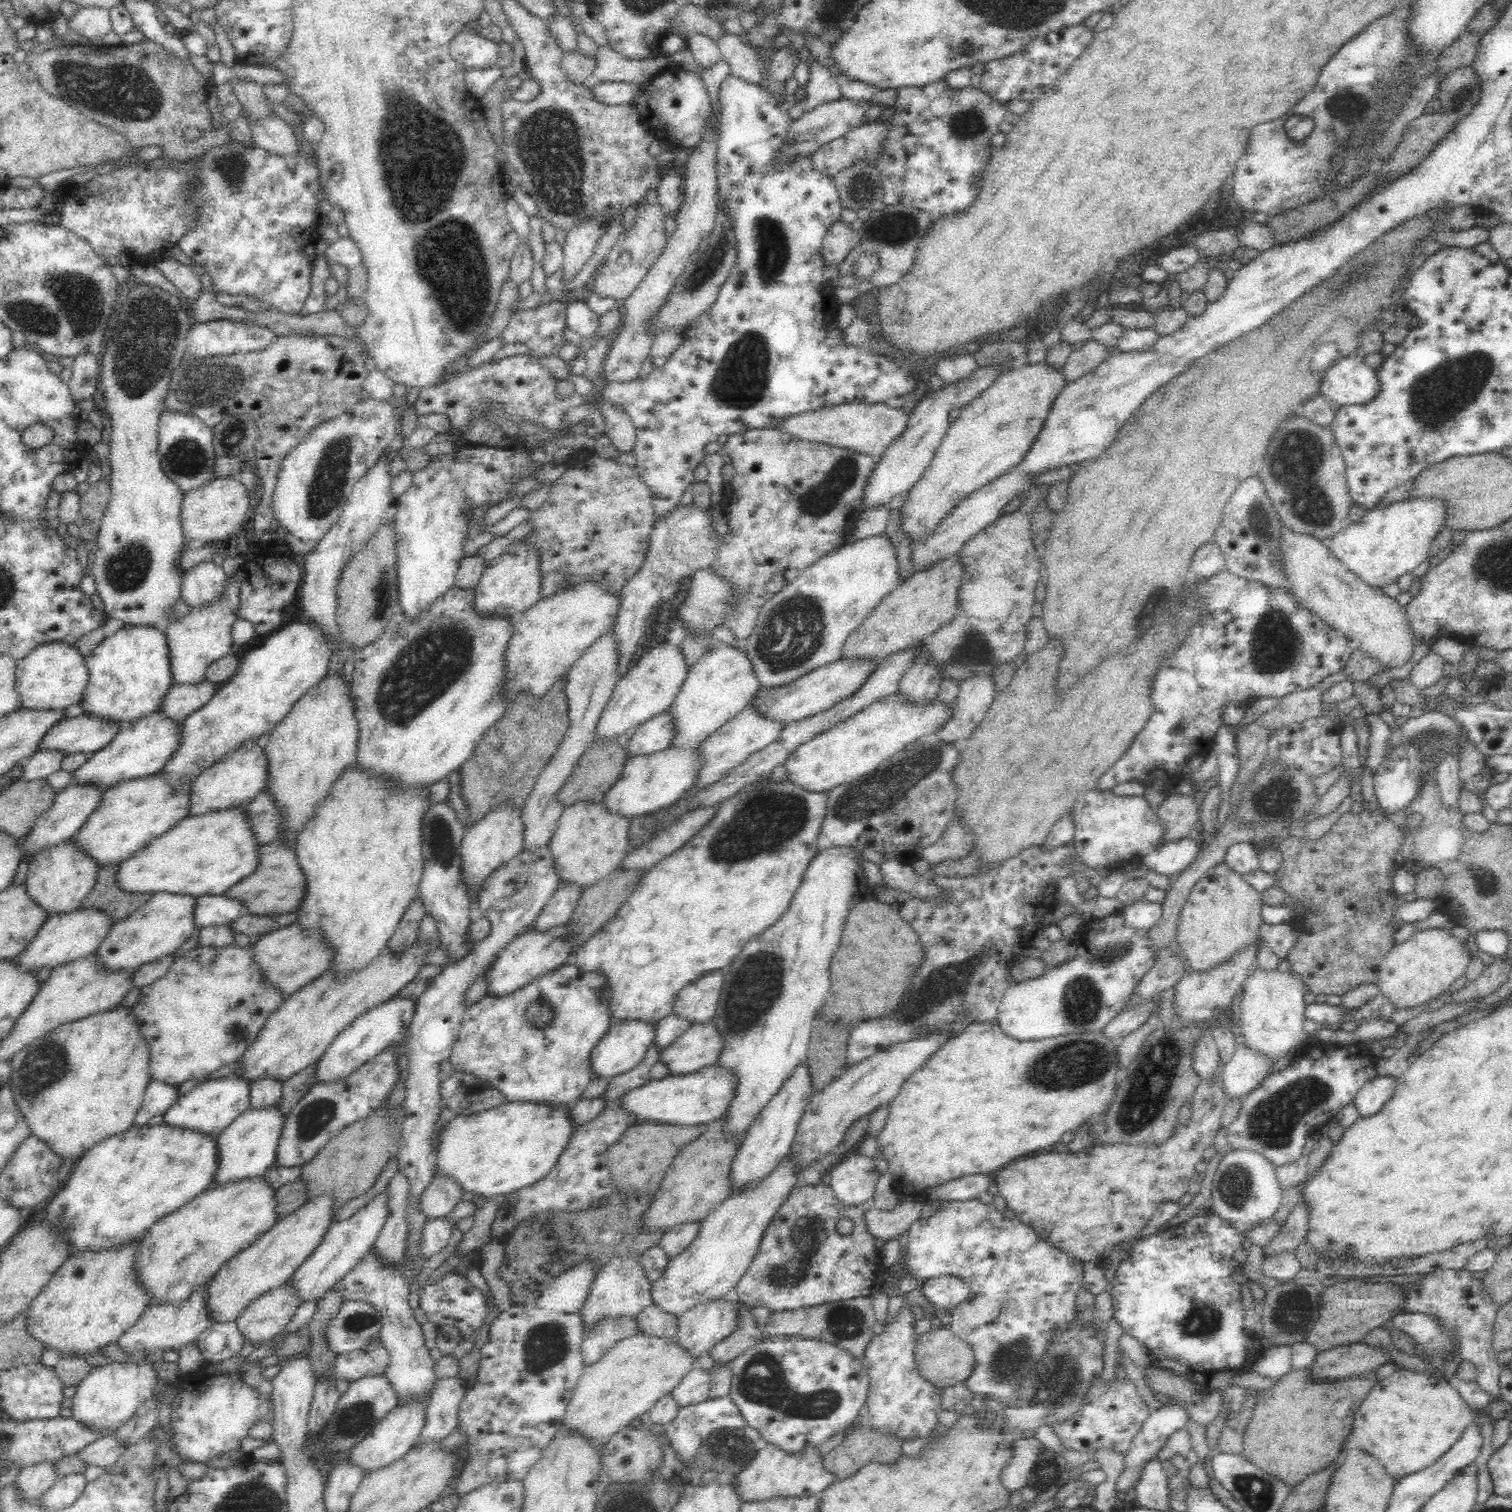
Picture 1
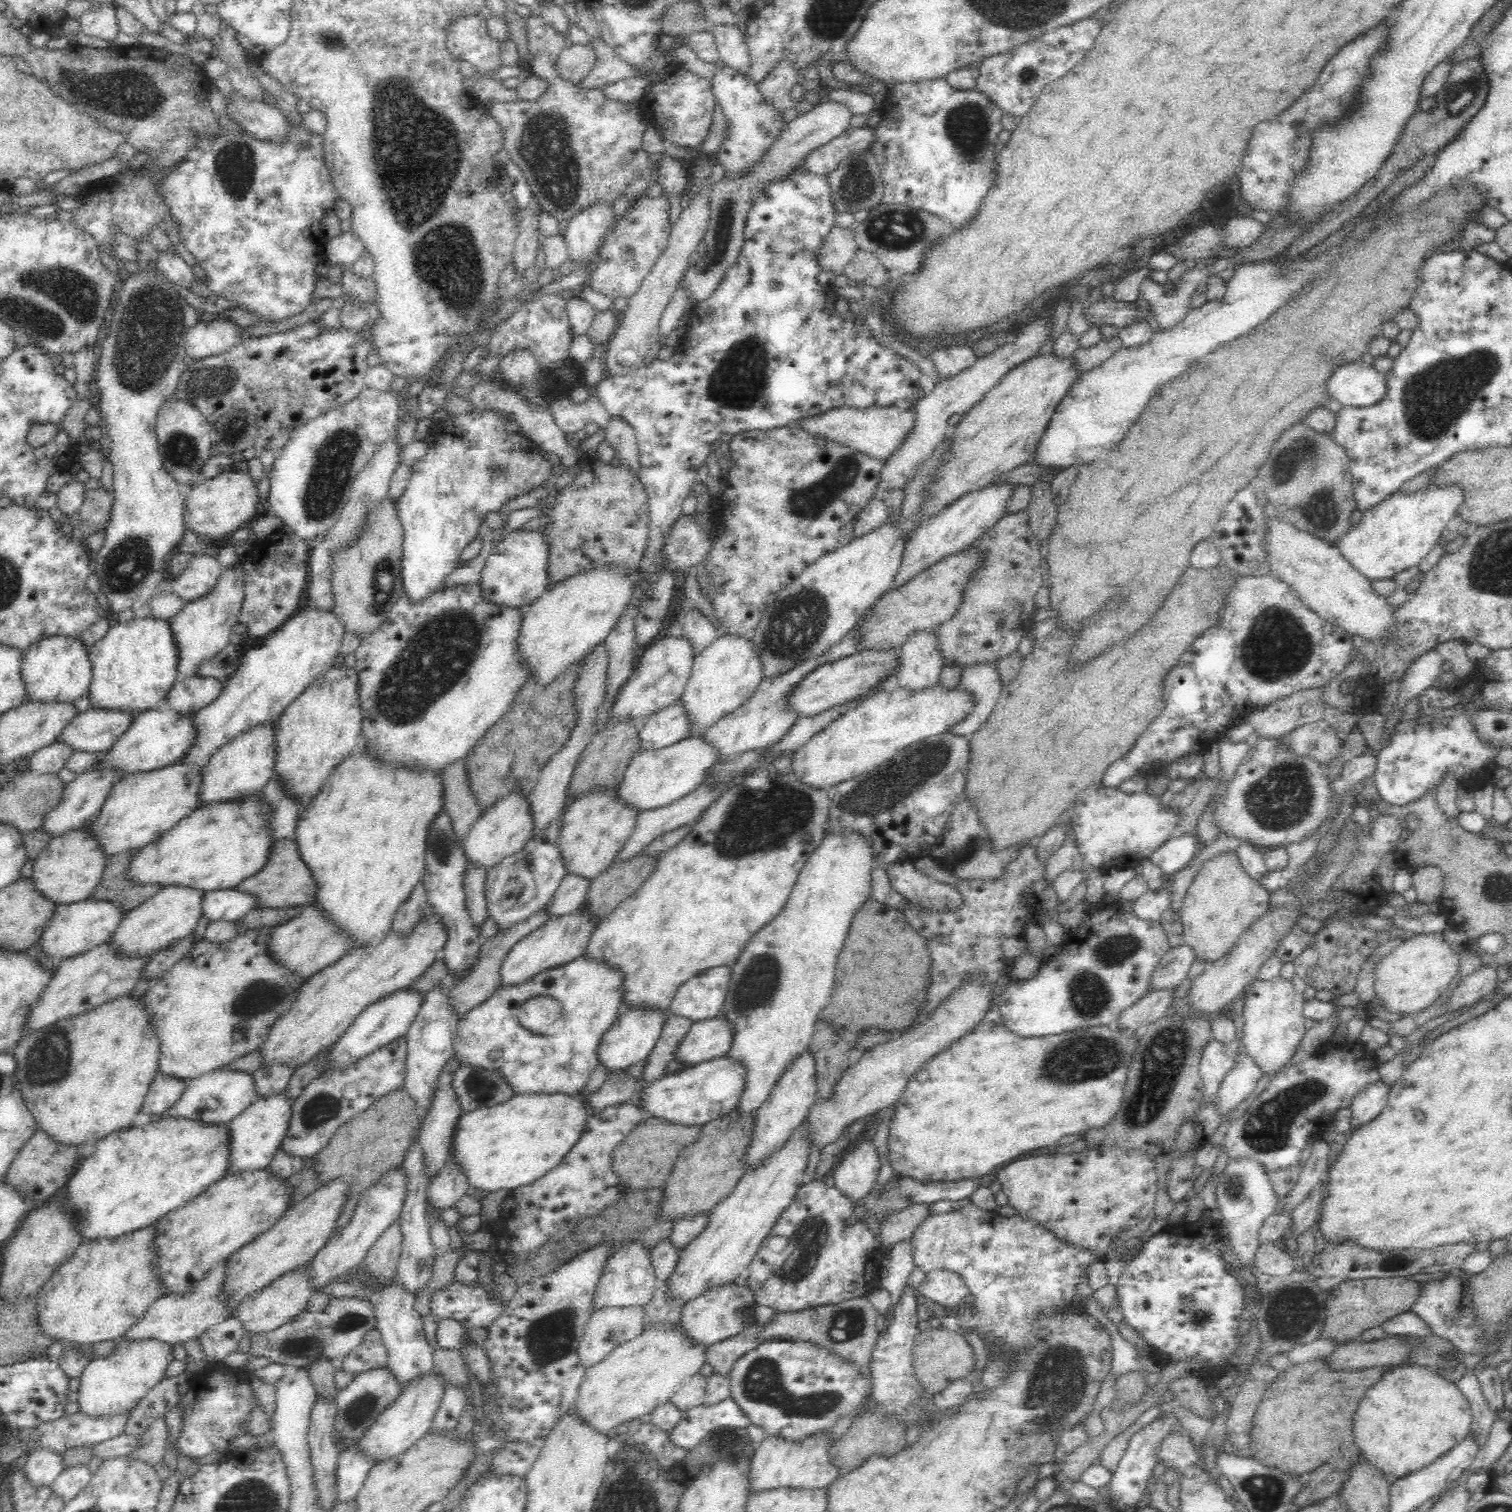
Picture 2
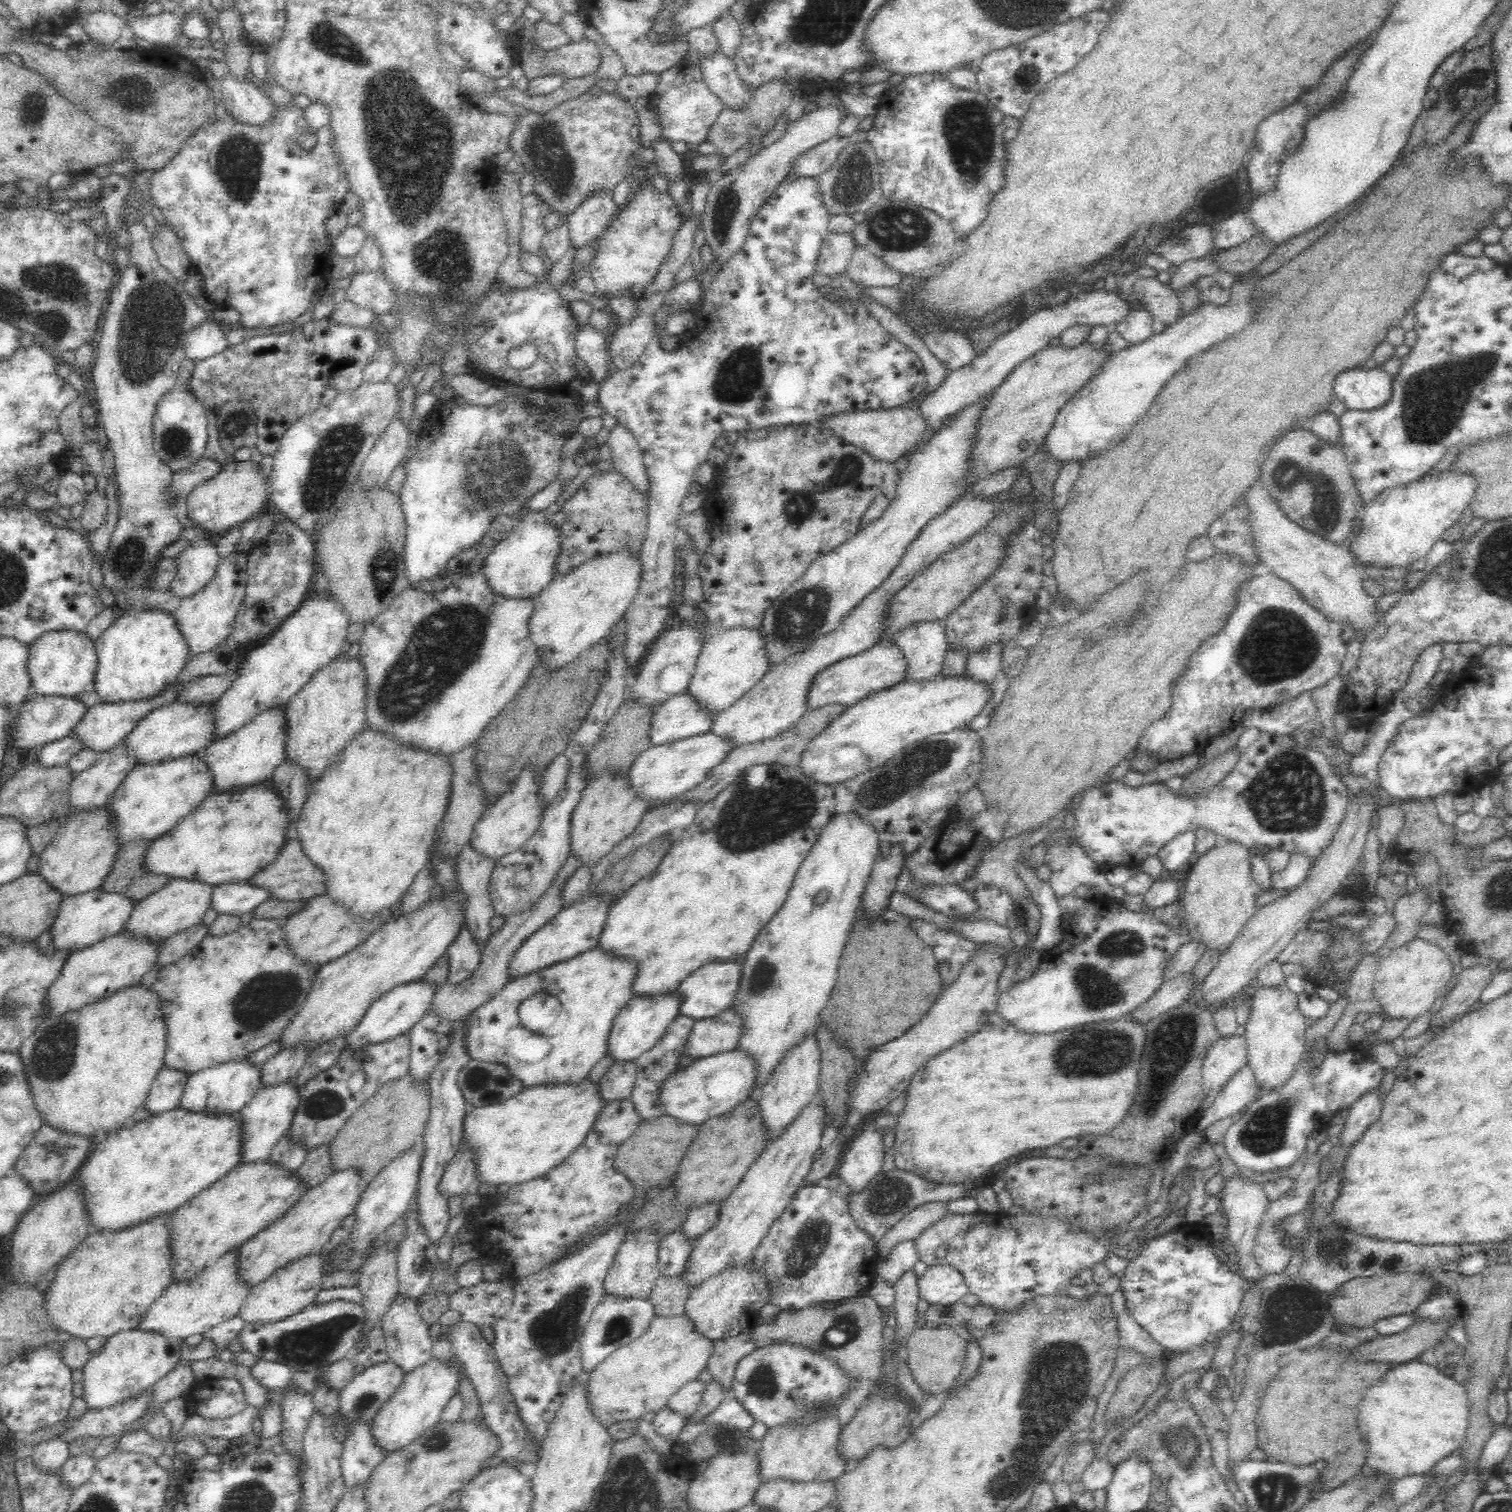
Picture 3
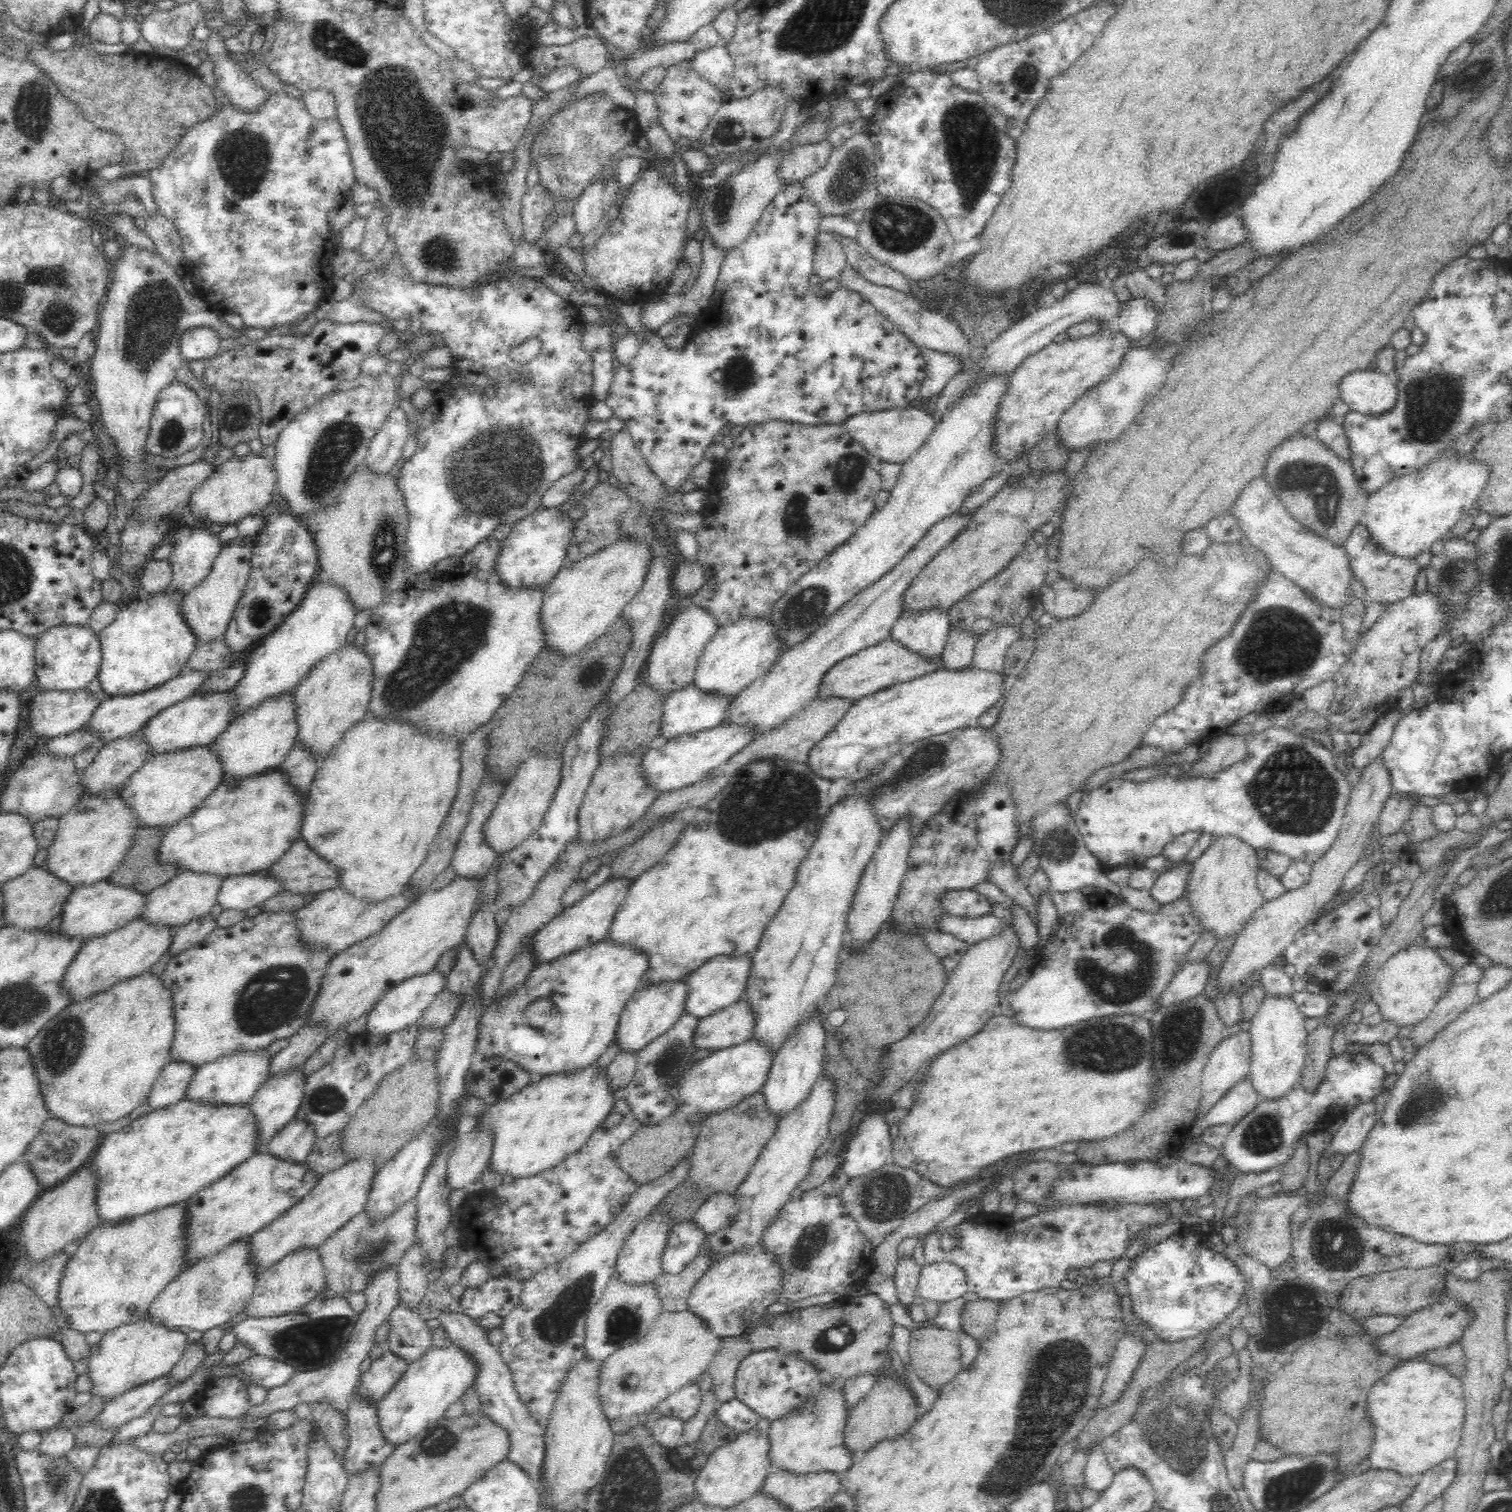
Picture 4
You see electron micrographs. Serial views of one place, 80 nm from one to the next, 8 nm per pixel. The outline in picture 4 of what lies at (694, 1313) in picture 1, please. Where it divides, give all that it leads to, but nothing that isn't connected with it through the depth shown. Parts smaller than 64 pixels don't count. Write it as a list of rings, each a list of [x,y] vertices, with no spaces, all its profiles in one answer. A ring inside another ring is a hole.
[[[760,1242],[740,1247],[720,1257],[697,1281],[688,1300],[691,1312],[698,1314],[723,1340],[748,1335],[757,1330],[767,1316],[768,1306],[778,1303],[784,1289],[784,1265],[772,1249]]]

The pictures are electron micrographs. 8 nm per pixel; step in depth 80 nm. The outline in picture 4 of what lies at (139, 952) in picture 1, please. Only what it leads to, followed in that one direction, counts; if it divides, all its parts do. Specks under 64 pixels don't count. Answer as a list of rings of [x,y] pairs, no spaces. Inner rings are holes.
[[[190,868],[181,870],[171,880],[148,892],[148,902],[146,902],[141,916],[150,919],[152,923],[168,923],[175,927],[183,925],[190,919],[202,916],[212,910],[212,906],[218,903],[218,892],[225,881],[225,876],[219,876],[219,874],[195,872]]]

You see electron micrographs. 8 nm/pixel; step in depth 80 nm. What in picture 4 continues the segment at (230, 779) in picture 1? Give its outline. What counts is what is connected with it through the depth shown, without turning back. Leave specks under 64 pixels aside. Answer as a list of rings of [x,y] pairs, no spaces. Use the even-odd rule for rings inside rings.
[[[294,690],[264,697],[257,705],[238,715],[212,742],[214,751],[222,757],[224,778],[245,777],[281,765],[298,736]]]

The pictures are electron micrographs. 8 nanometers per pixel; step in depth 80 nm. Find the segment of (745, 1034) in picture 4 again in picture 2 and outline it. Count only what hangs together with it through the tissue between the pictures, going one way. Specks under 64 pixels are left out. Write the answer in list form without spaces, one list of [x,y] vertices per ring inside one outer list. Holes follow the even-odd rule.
[[[721,1015],[693,1022],[676,1052],[675,1060],[683,1066],[690,1066],[702,1060],[724,1056],[732,1046],[734,1034],[734,1023]]]

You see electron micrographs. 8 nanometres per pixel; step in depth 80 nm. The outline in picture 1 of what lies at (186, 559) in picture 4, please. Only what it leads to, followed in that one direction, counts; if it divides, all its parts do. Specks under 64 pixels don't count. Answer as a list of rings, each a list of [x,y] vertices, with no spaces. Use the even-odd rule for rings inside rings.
[[[213,559],[199,562],[182,572],[179,596],[190,607],[205,605],[219,595],[225,578],[223,567],[215,564]]]

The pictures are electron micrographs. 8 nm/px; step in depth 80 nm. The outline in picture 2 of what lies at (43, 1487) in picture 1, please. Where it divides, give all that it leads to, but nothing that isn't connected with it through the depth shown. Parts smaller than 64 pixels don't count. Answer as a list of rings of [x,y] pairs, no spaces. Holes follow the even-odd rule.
[[[35,1446],[25,1457],[26,1475],[36,1485],[50,1485],[65,1467],[63,1452],[50,1447]]]

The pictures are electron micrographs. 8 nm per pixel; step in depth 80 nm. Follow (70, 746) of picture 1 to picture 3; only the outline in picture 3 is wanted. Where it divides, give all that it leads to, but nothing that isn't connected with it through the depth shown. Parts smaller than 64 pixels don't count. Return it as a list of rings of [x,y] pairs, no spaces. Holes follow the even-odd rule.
[[[175,680],[167,684],[158,694],[143,699],[119,700],[95,704],[89,708],[86,716],[77,724],[72,733],[76,733],[78,737],[84,739],[84,746],[92,748],[92,750],[100,754],[100,752],[108,750],[115,744],[124,741],[126,736],[137,727],[138,722],[144,720],[150,712],[154,712],[156,708],[162,708],[172,704],[174,701],[178,701],[182,690],[184,690],[184,682],[182,680]]]

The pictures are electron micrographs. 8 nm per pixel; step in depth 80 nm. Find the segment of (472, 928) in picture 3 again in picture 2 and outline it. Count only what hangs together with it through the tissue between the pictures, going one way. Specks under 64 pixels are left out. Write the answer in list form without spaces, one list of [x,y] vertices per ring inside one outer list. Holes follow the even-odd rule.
[[[467,859],[464,863],[464,880],[462,889],[467,915],[476,931],[482,930],[486,919],[490,918],[488,903],[486,903],[486,880],[489,868],[478,861]]]

